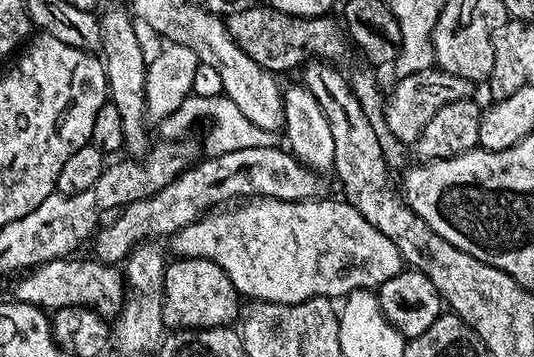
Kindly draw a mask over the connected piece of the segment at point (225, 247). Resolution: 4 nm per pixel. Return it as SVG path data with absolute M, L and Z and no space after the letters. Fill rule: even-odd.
M269 197L241 200L231 207L217 207L205 213L190 227L172 234L170 244L177 258L197 257L218 263L234 283L241 298L253 302L269 301L279 305L297 305L311 297L340 299L355 289L379 290L386 279L394 279L405 268L398 247L378 231L354 206L343 199L314 201L283 201Z

